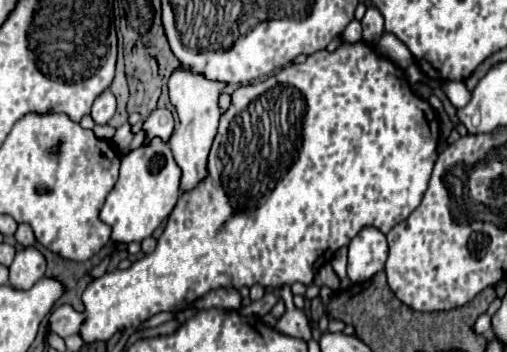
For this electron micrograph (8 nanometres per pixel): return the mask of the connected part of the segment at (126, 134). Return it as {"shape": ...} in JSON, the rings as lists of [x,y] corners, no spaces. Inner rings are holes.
{"shape":[[[126,123],[116,130],[112,141],[115,144],[117,150],[125,150],[128,148],[128,144],[130,144],[132,141],[133,136],[134,135],[131,131],[131,125],[129,123]]]}

